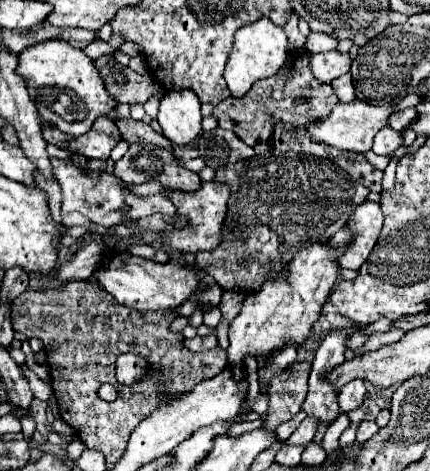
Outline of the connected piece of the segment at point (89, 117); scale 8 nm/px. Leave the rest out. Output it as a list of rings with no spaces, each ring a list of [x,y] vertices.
[[[47,40],[23,50],[19,54],[17,74],[27,82],[35,82],[35,104],[39,114],[51,120],[61,132],[75,138],[91,130],[99,116],[105,116],[117,106],[117,102],[107,94],[93,60],[83,50],[77,50],[63,40]]]

